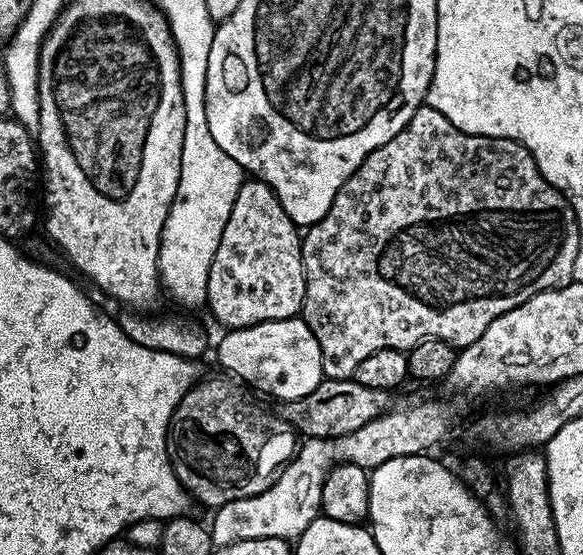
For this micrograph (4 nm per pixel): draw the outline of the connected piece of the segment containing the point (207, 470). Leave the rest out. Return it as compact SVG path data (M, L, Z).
M202 379L189 389L173 409L165 441L185 491L194 501L202 500L209 510L259 494L299 447L298 433L280 414L260 408L236 388L232 379L224 379Z

